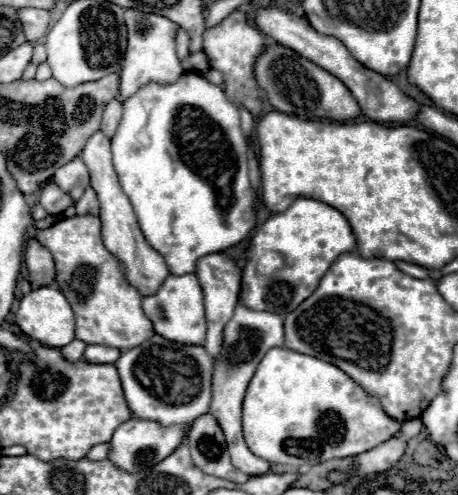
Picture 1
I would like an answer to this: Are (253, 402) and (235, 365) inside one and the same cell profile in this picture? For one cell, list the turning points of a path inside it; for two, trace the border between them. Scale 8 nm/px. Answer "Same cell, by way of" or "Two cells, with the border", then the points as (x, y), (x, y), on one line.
Two cells, with the border (246, 441), (243, 436), (242, 427), (243, 400), (246, 389), (256, 372), (258, 363), (264, 358), (264, 355), (267, 355), (269, 350), (272, 350)

